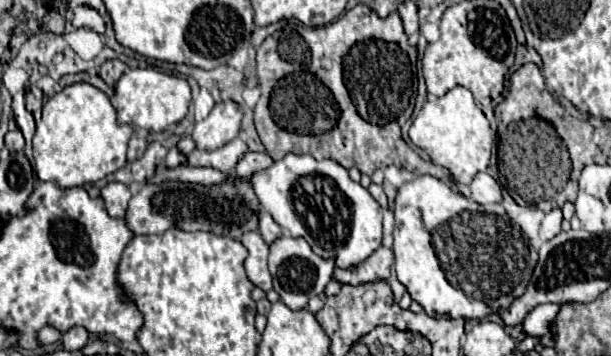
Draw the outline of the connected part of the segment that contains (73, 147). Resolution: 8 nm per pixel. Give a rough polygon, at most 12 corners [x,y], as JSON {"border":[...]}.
{"border":[[65,86],[33,136],[39,180],[93,184],[125,166],[133,126],[107,94]]}

